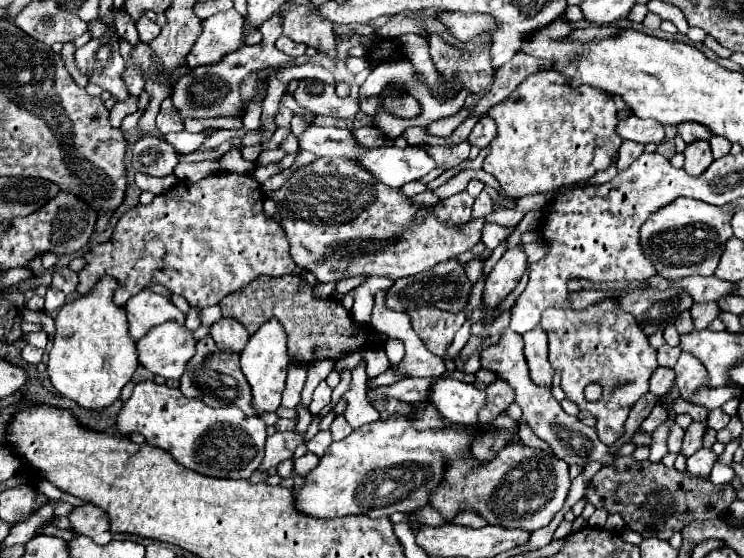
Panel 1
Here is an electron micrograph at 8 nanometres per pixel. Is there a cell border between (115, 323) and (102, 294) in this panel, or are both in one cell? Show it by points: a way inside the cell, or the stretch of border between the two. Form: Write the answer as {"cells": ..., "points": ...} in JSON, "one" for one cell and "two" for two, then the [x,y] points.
{"cells":"one","points":[[105,309]]}

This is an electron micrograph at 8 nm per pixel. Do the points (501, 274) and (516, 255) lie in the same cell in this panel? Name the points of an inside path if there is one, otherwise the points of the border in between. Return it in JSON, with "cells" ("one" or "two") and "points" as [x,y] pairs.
{"cells":"one","points":[[512,273]]}

